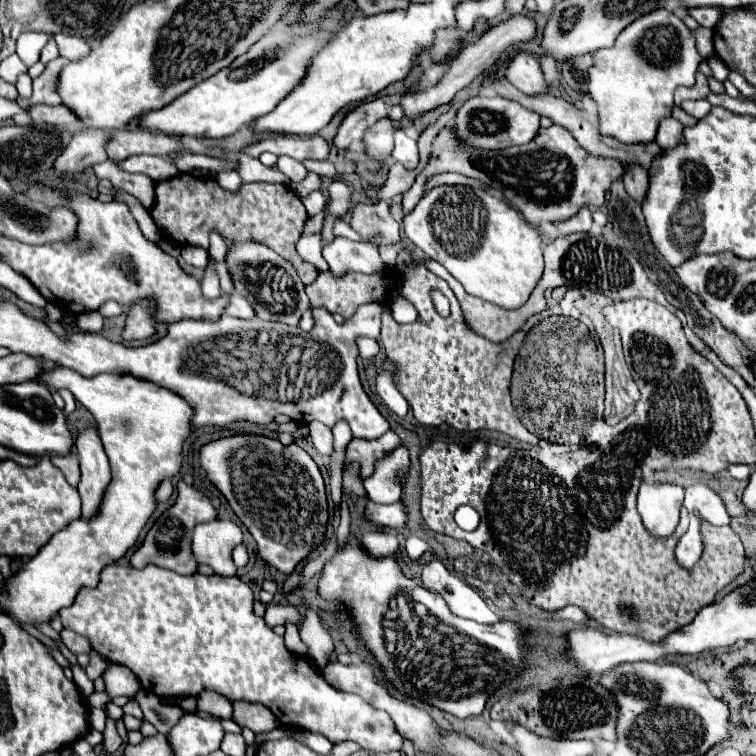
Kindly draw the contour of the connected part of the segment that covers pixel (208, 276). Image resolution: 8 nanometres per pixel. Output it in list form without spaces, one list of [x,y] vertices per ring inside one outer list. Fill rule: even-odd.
[[[210,264],[206,266],[206,274],[204,274],[204,278],[202,278],[202,292],[204,292],[204,296],[206,296],[208,300],[218,298],[218,296],[222,294],[220,278],[218,278],[216,270],[214,270]]]

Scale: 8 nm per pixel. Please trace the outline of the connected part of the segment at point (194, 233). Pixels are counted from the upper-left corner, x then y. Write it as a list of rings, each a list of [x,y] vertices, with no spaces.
[[[178,174],[170,180],[156,182],[154,194],[156,194],[156,202],[150,208],[150,216],[160,228],[160,232],[178,246],[190,244],[206,250],[210,232],[216,230],[224,238],[226,246],[230,246],[228,240],[264,244],[274,252],[278,252],[284,260],[292,262],[304,284],[312,284],[316,280],[318,270],[312,264],[304,262],[294,248],[296,238],[302,236],[306,210],[300,198],[294,196],[294,192],[288,186],[254,182],[254,184],[242,184],[238,192],[228,192],[214,178]]]

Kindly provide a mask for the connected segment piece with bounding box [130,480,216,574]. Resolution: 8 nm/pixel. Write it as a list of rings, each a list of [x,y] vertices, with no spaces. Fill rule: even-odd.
[[[184,480],[178,482],[178,498],[176,502],[154,522],[154,526],[148,530],[142,546],[130,556],[130,564],[134,568],[144,568],[148,564],[172,570],[176,574],[194,574],[196,572],[196,562],[190,552],[190,542],[192,542],[192,530],[200,522],[210,522],[216,518],[216,510],[212,508],[210,500],[196,490],[194,486],[188,486]]]

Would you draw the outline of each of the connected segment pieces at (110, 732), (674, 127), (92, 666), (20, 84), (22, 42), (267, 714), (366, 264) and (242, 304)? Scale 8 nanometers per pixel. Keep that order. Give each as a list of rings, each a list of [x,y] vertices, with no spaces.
[[[108,718],[108,724],[106,724],[106,730],[104,730],[104,740],[102,740],[102,744],[104,744],[104,750],[106,750],[108,754],[114,754],[114,752],[120,748],[120,744],[122,744],[122,740],[120,740],[120,736],[118,736],[118,732],[116,732],[114,720],[110,720],[110,718]]]
[[[672,116],[670,118],[664,118],[658,126],[658,134],[656,134],[656,142],[660,148],[674,148],[678,144],[684,142],[684,136],[682,136],[682,130],[684,126],[680,126],[680,122],[676,122]]]
[[[94,650],[88,654],[88,658],[90,658],[90,662],[88,662],[88,666],[86,666],[86,674],[88,678],[94,682],[98,676],[104,674],[104,670],[108,668],[110,662],[104,660],[104,658],[102,658],[98,652],[94,652]]]
[[[28,74],[18,76],[16,90],[18,90],[18,96],[20,96],[20,98],[30,98],[30,96],[32,96],[32,78],[30,78]]]
[[[26,32],[18,38],[16,52],[23,61],[38,61],[42,49],[50,38],[52,38],[50,34]]]
[[[244,700],[232,702],[232,706],[234,706],[234,718],[232,720],[238,726],[246,726],[252,732],[268,732],[268,730],[274,730],[278,726],[276,716],[266,706],[244,702]]]
[[[336,238],[332,244],[324,246],[322,254],[334,276],[344,276],[348,272],[374,274],[380,270],[390,270],[382,262],[378,248],[370,242],[352,242],[348,238]]]
[[[240,294],[230,296],[230,306],[226,308],[226,314],[234,316],[234,318],[254,318],[256,316],[256,312],[248,304],[248,300],[244,296],[240,296]]]

